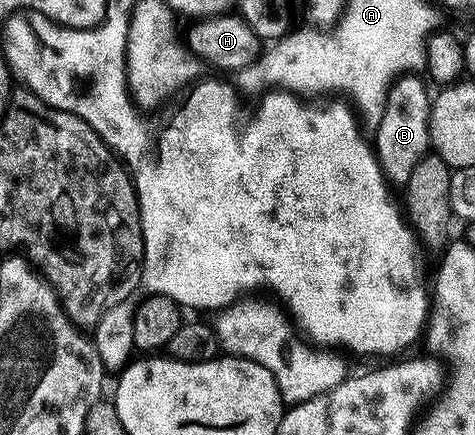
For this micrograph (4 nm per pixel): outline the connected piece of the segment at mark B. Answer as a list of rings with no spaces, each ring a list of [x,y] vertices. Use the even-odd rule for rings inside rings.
[[[403,75],[394,81],[389,89],[389,100],[381,122],[375,127],[377,145],[375,152],[381,165],[381,173],[386,182],[393,187],[403,187],[407,179],[411,179],[411,171],[415,171],[415,163],[430,152],[429,144],[429,106],[431,93],[425,90],[426,82],[420,81],[420,76]],[[425,84],[425,85],[424,85]]]

